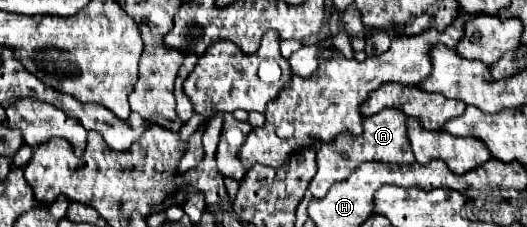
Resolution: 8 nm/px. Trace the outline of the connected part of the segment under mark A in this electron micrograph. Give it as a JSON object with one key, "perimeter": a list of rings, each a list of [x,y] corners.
{"perimeter":[[[383,109],[381,113],[367,117],[363,121],[363,133],[359,137],[353,135],[339,135],[333,143],[321,145],[317,151],[317,175],[315,181],[325,181],[325,183],[337,183],[343,181],[353,169],[357,169],[359,163],[363,161],[381,161],[381,163],[413,163],[413,151],[407,139],[407,129],[405,129],[407,117],[397,111],[397,109]]]}

